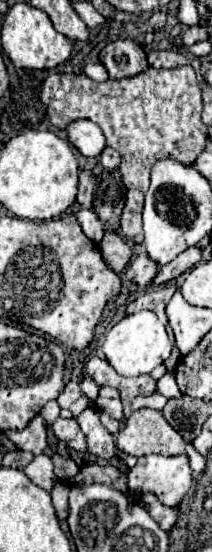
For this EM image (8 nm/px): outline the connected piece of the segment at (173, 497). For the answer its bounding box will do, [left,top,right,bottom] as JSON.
[128,454,192,506]

